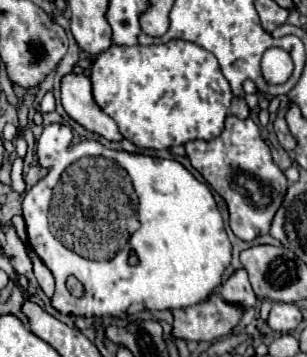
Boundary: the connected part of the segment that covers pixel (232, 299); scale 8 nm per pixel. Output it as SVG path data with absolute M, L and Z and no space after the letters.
M236 270L228 278L228 282L222 286L220 296L230 304L238 304L238 308L242 308L244 312L256 304L256 296L254 296L252 286L248 282L246 270Z

